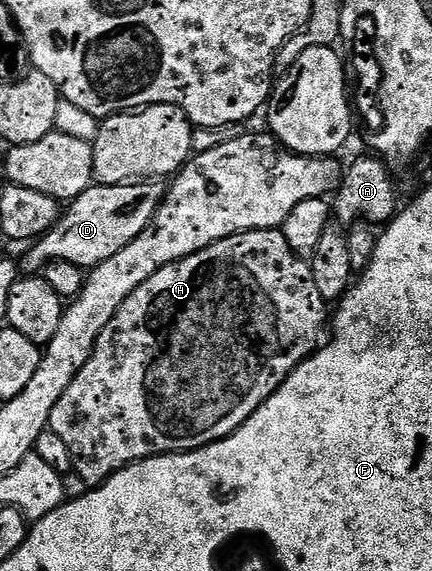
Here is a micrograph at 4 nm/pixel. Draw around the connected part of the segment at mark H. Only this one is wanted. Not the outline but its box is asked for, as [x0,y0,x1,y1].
[49,228,329,487]

